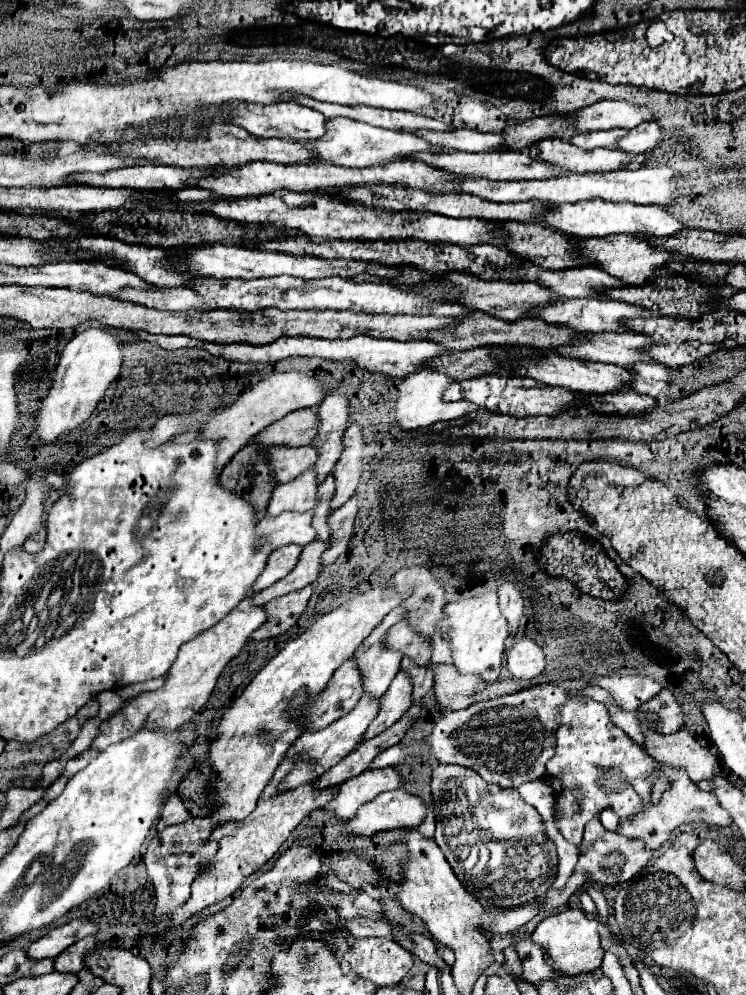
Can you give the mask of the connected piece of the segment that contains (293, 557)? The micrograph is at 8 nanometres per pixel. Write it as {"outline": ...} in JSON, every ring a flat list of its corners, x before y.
{"outline":[[290,544,290,546,282,546,278,550,274,550,270,556,268,556,268,562,266,562,266,568,264,572,258,576,258,580,254,582,254,590,264,590,268,586,272,586,274,582,282,580,298,562,298,556,300,556,302,548]]}

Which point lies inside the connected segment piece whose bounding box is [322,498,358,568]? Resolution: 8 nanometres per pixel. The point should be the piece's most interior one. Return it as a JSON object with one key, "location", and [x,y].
{"location":[341,521]}

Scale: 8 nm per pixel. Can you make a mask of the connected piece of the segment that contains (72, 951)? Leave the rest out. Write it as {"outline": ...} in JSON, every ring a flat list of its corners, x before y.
{"outline":[[88,936,86,940,78,940,78,944,72,944,62,956,54,960,56,972,80,972,84,968,84,956,92,950,92,946,98,942,98,936]]}

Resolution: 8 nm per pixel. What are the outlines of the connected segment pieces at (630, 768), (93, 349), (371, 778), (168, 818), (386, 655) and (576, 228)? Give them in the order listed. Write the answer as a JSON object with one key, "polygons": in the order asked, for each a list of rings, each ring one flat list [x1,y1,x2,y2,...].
{"polygons":[[[590,698,584,702,568,700,562,706,562,724,556,738,556,754,548,760,544,780,552,786,556,798,554,824,570,844,580,846,584,826,598,818,606,808,612,808,620,820,626,820,644,808,646,800,638,796,632,780,643,778,652,784,652,804,658,804,660,796,666,792,666,788,670,788,670,780,657,780,653,776,660,764,650,758,641,746,630,742,626,732,614,726,604,704]],[[88,328,76,334,64,348,54,370,54,382,36,414,36,436,42,444,52,444,68,432,80,428,96,410,108,386,116,380,122,366,122,344,108,330]],[[374,768,366,770,360,776,354,776,338,786,338,792,324,810,332,812,338,820,350,820,356,810,374,800,378,794,386,790,396,790,402,784,398,772,394,768]],[[170,794,164,808,162,808,162,814,160,814,160,822,156,826,158,832,164,830,164,826,172,826,172,824,180,824,180,822,186,822,190,820,190,812,184,808,182,800,176,796,176,794]],[[402,606,394,608,374,630,372,634,356,648,352,660,356,662,362,674,362,686,368,696,380,698,390,686,392,678,400,670,400,652,392,652,382,646,382,638,390,626,402,620]],[[586,200,578,204,562,204,550,212,550,222,546,228,554,228,558,232,566,232,576,238,590,236,610,236,610,234,648,234,648,236,672,236,674,232,686,228,672,214,662,210,660,206,644,206,644,204,610,204,606,200]]]}

